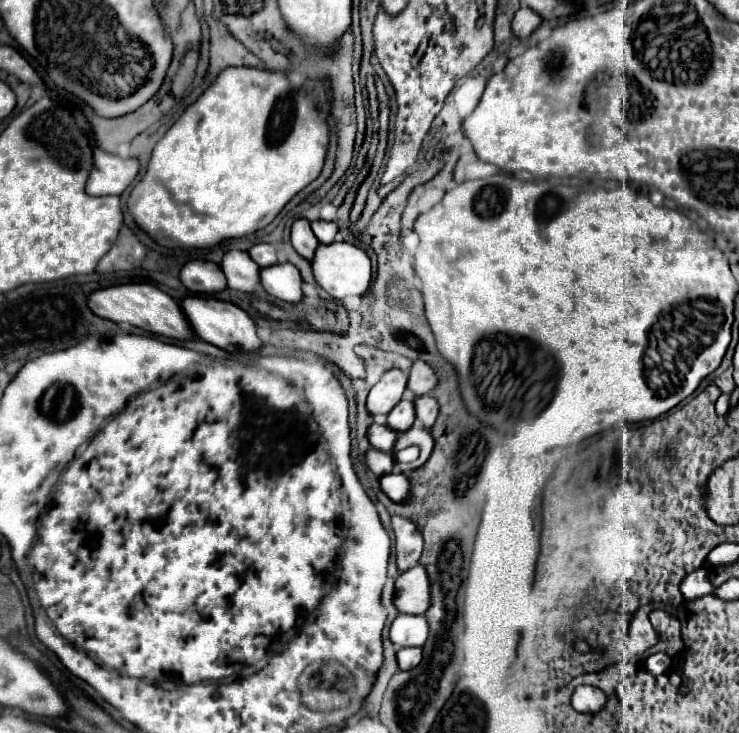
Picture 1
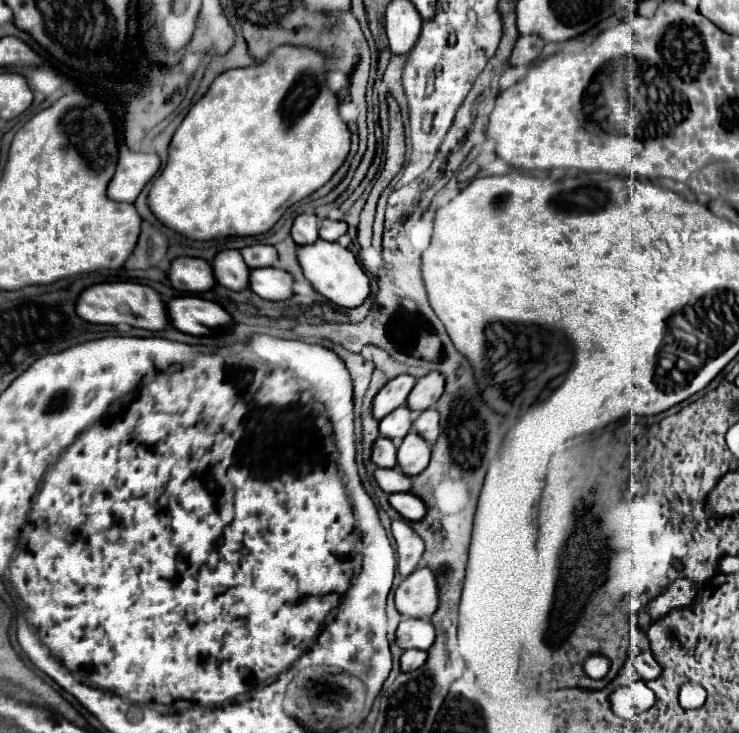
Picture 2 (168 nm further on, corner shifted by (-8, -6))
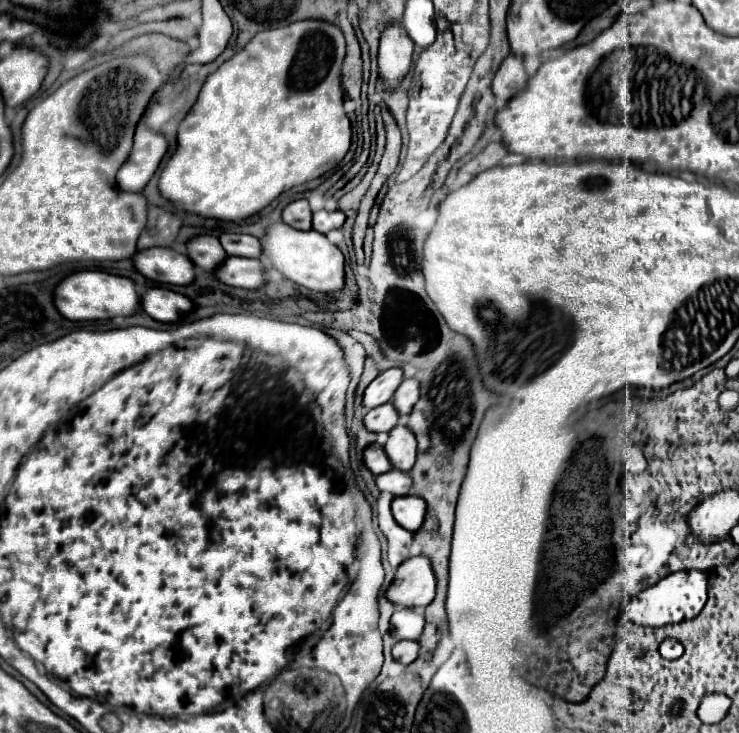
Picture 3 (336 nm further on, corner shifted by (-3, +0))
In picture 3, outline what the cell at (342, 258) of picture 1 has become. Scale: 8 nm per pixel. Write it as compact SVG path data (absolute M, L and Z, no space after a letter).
M274 223L266 229L264 241L264 255L262 259L266 261L268 267L278 269L286 279L294 281L296 285L302 285L312 291L340 291L344 287L344 255L336 245L332 245L326 235L316 233L314 229L310 231L300 231L300 229L290 229L290 225Z

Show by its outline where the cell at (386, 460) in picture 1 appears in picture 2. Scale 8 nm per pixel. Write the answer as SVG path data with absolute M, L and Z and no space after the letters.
M379 467L379 469L375 469L375 479L385 493L411 491L411 481L399 467L393 467L393 469L381 469Z

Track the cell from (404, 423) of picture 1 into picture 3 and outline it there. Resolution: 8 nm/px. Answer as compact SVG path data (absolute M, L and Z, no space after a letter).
M392 403L374 407L372 411L368 411L368 413L364 415L364 425L366 425L366 429L368 429L368 431L374 431L374 433L390 431L392 427L396 427L396 423L398 423L398 413L396 413L396 409L392 407Z

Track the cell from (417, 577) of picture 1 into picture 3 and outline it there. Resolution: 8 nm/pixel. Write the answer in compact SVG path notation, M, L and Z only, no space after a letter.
M418 555L406 559L398 571L396 579L386 591L386 597L392 603L400 603L404 607L426 607L428 601L434 599L436 593L436 577L432 573L432 565L428 557Z

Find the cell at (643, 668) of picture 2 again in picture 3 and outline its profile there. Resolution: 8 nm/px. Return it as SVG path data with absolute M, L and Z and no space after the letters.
M666 639L661 643L659 652L663 657L673 660L683 654L684 648L678 641L674 639Z

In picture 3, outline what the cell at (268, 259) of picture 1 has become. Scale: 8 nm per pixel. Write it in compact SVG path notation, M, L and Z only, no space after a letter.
M222 233L220 243L226 251L226 255L240 255L240 257L260 257L262 247L260 239L252 235L242 235L242 233Z

